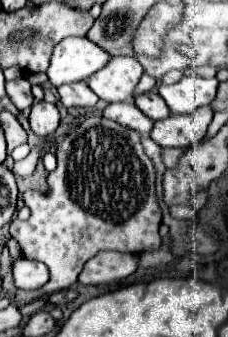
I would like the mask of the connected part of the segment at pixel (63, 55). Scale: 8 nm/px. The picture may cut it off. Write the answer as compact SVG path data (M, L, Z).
M69 37L57 43L57 47L53 49L47 77L55 87L85 81L93 73L103 69L109 59L109 53L87 37Z

